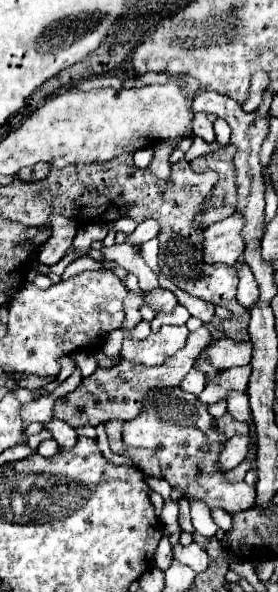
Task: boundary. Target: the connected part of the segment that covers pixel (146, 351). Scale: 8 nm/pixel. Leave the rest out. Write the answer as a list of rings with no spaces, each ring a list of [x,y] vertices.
[[[162,326],[160,332],[150,334],[146,340],[124,340],[122,344],[122,358],[144,366],[162,364],[170,354],[178,352],[188,338],[186,326]]]

